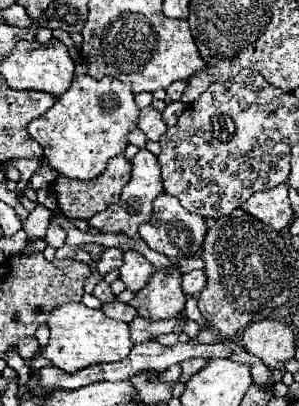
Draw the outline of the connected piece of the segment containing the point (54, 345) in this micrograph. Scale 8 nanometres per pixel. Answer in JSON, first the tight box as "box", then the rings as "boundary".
{"box":[40,302,132,374],"boundary":[[[66,302],[56,306],[48,318],[48,328],[50,340],[44,348],[40,348],[40,354],[68,374],[74,374],[94,364],[122,360],[132,350],[132,340],[128,338],[126,322],[110,320],[100,310],[92,310],[82,302]]]}

